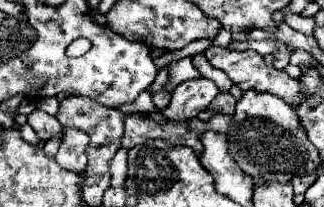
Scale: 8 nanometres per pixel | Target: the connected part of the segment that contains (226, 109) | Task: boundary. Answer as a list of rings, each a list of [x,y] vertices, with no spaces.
[[[219,93],[211,103],[209,103],[209,107],[205,109],[205,111],[201,111],[199,113],[199,119],[201,121],[209,121],[213,115],[217,115],[217,113],[221,113],[221,115],[233,115],[235,113],[235,99],[233,99],[233,95],[229,95],[229,93]]]

